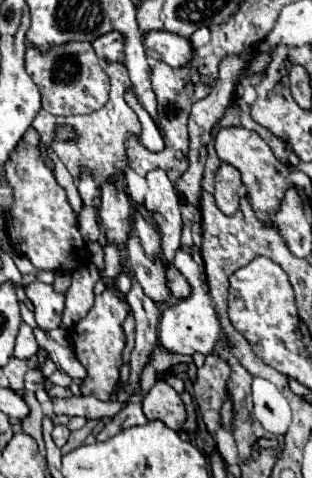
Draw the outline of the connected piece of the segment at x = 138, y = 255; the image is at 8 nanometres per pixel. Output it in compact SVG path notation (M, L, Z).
M133 229L129 233L129 239L127 239L125 245L127 245L127 253L129 253L129 267L135 273L137 281L141 283L143 291L155 303L165 301L169 297L169 289L167 289L167 283L165 283L165 265L163 265L163 261L159 257L149 259L145 255L145 251L141 249L141 241L133 233Z

